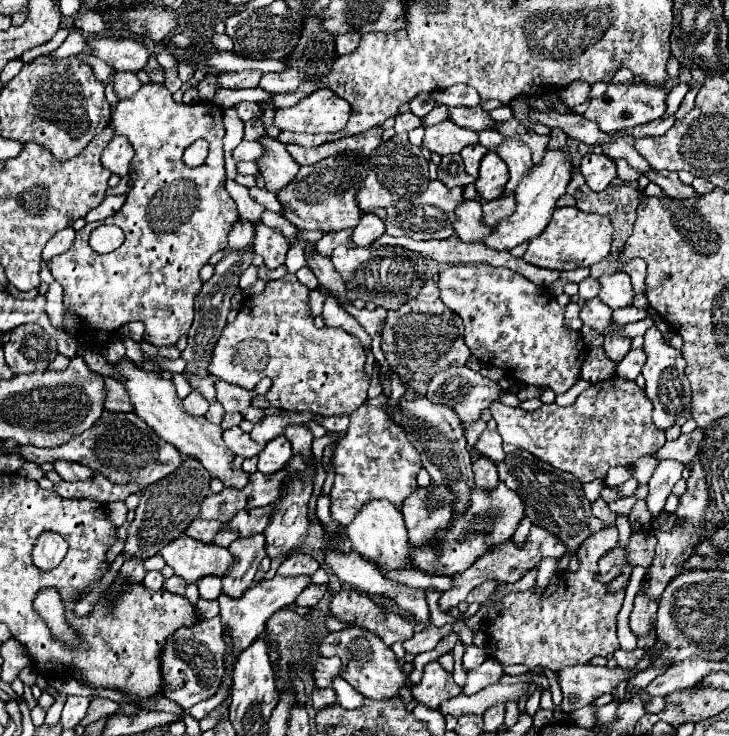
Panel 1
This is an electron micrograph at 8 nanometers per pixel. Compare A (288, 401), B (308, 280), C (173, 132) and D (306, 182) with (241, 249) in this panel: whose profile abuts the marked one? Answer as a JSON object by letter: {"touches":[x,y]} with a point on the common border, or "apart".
{"A":{"touches":[214,347]},"B":"apart","C":{"touches":[193,308]},"D":"apart"}

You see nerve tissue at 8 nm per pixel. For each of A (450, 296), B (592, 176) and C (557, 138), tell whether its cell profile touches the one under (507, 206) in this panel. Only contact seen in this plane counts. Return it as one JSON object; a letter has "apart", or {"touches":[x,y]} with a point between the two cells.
{"A":"apart","B":"apart","C":"apart"}

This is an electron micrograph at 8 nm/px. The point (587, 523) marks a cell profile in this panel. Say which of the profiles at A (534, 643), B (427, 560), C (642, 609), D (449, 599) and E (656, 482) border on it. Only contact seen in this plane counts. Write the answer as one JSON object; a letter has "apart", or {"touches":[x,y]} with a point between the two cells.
{"A":{"touches":[589,537]},"B":{"touches":[516,493]},"C":"apart","D":{"touches":[552,533]},"E":"apart"}

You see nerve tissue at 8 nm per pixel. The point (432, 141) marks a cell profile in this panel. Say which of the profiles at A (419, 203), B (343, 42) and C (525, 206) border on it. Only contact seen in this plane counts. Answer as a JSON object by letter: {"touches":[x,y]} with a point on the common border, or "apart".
{"A":"apart","B":"apart","C":"apart"}

